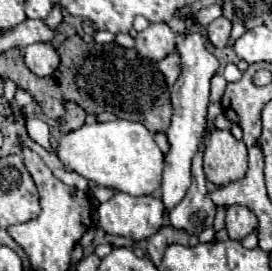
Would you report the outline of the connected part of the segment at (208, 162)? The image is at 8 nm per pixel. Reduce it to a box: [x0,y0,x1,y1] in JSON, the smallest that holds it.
[204,130,248,186]

